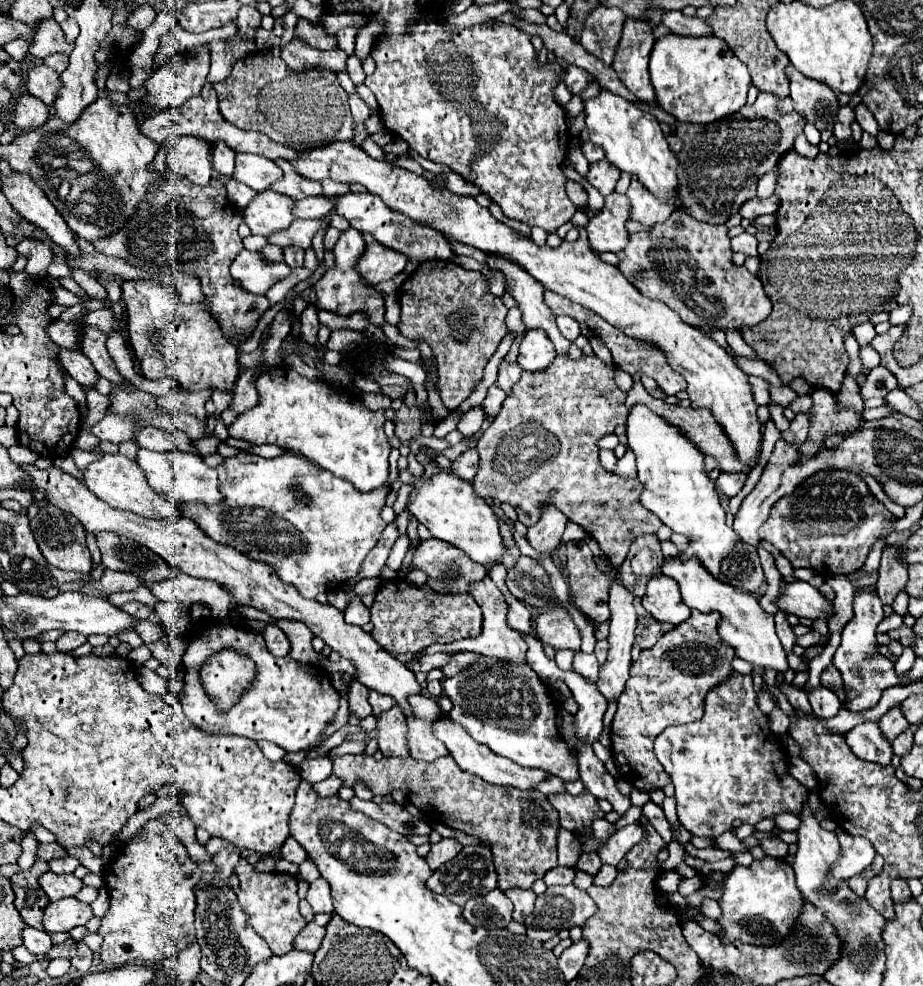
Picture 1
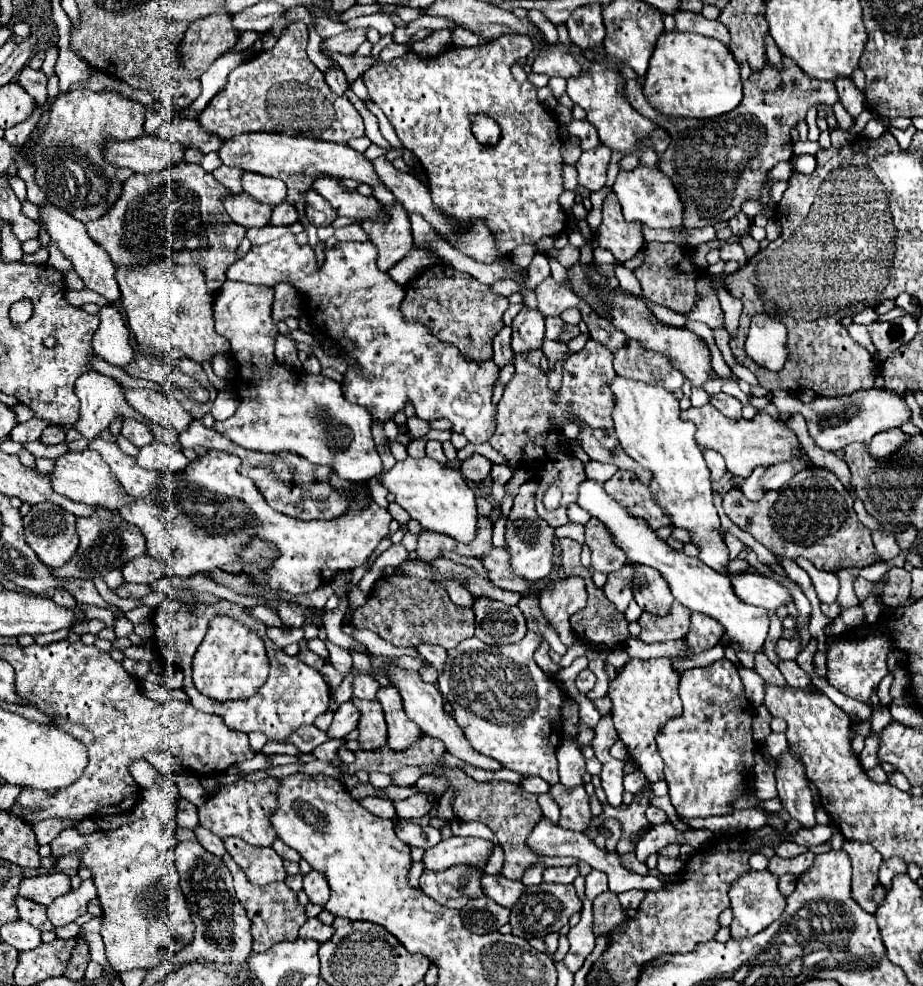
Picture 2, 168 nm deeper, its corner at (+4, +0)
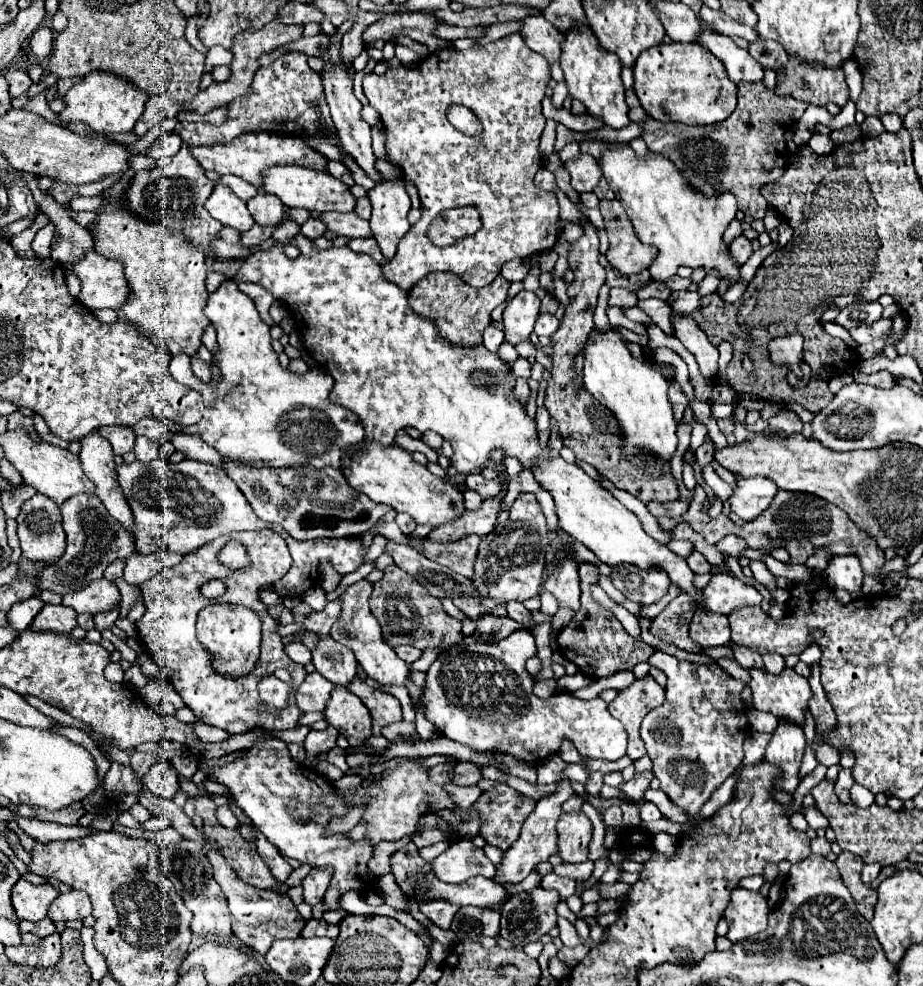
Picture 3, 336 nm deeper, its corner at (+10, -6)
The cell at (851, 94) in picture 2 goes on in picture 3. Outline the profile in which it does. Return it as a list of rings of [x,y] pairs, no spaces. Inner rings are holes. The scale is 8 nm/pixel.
[[[788,55],[786,67],[778,71],[778,95],[790,95],[818,107],[826,107],[828,103],[844,107],[848,101],[848,85],[842,67],[826,69],[820,63]]]

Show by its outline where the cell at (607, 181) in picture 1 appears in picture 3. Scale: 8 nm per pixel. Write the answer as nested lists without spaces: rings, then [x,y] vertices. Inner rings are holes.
[[[578,155],[578,157],[570,159],[566,163],[566,169],[570,173],[572,187],[578,193],[592,191],[598,185],[600,177],[602,177],[602,169],[600,169],[598,161],[592,155]]]

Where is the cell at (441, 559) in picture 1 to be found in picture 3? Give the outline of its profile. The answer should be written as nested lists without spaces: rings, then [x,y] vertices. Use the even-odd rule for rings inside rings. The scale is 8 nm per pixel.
[[[502,497],[482,499],[480,509],[476,509],[476,511],[464,509],[456,521],[436,527],[428,537],[432,537],[432,541],[456,541],[456,539],[464,539],[470,533],[484,537],[484,535],[492,533],[500,509],[502,509]]]

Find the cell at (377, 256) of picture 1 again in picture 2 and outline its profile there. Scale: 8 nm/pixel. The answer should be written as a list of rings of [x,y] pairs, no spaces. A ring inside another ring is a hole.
[[[396,205],[390,211],[390,227],[378,227],[376,223],[366,225],[366,233],[370,235],[370,241],[378,249],[378,269],[390,271],[398,261],[402,261],[412,251],[412,229],[408,213],[402,211],[402,205]]]

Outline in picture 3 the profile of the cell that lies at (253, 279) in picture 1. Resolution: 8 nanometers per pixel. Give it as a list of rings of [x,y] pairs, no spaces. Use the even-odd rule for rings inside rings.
[[[226,279],[218,291],[210,293],[204,313],[218,331],[218,349],[212,357],[212,363],[222,369],[222,377],[220,381],[202,383],[198,387],[206,405],[202,421],[190,427],[168,427],[166,421],[144,419],[134,425],[134,433],[146,435],[158,443],[170,441],[172,433],[198,435],[210,447],[214,447],[222,457],[228,457],[230,461],[242,463],[242,465],[252,465],[252,463],[264,463],[266,467],[312,465],[316,469],[330,465],[334,469],[340,469],[342,451],[348,445],[354,445],[356,441],[360,441],[360,437],[364,437],[364,427],[360,425],[360,419],[352,411],[330,403],[328,393],[332,389],[332,377],[320,367],[308,369],[304,375],[284,369],[278,361],[276,351],[272,349],[270,327],[258,315],[254,301],[242,291],[238,291],[232,279]]]

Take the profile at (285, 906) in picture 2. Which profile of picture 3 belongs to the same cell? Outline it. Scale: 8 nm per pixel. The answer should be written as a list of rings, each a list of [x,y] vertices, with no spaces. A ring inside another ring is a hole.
[[[208,851],[208,859],[214,869],[214,879],[222,887],[222,893],[228,899],[230,913],[232,913],[232,931],[238,937],[238,941],[250,949],[254,949],[260,955],[266,955],[270,945],[276,939],[296,939],[300,937],[306,921],[298,913],[296,905],[288,895],[278,895],[268,889],[256,889],[242,879],[236,877],[234,869],[228,865],[228,861],[222,857],[220,851]]]

